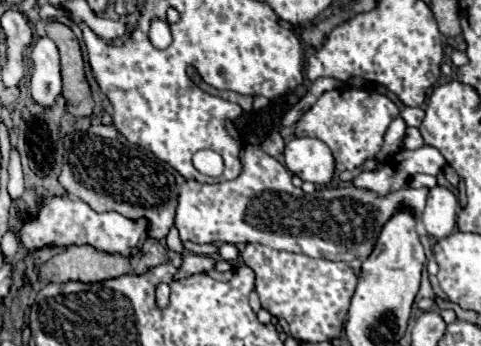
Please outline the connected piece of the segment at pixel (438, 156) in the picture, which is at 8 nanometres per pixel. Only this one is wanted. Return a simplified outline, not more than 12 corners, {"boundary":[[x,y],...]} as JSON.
{"boundary":[[436,147],[402,149],[356,187],[380,195],[408,185],[416,173],[438,175],[446,159]]}

